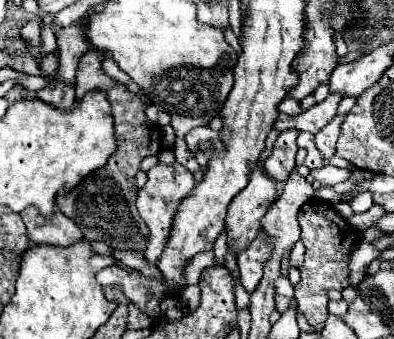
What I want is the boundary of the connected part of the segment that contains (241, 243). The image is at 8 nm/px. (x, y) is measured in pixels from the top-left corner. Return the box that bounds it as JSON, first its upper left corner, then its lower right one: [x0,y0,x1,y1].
[227,164,275,254]

